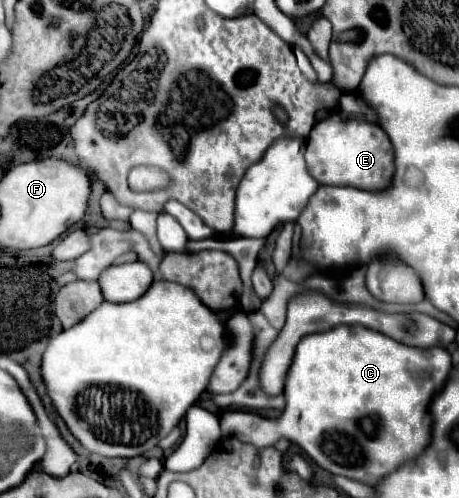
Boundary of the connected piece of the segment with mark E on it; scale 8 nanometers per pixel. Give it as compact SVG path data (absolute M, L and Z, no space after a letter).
M332 110L324 120L316 122L308 136L306 164L318 184L384 190L392 180L394 154L386 132L378 124L370 124L354 116L344 116L340 110Z

